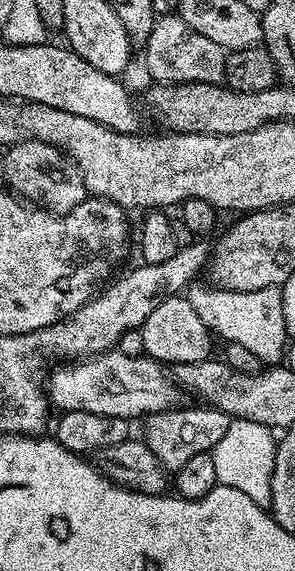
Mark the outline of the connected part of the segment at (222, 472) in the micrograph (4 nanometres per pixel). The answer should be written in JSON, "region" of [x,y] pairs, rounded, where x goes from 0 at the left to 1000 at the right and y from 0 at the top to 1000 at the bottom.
{"region":[[[783,734],[773,744],[773,758],[746,765],[719,792],[719,807],[732,813],[732,835],[742,848],[780,853],[790,860],[831,863],[854,870],[861,881],[885,888],[912,890],[922,870],[922,832],[936,762],[925,753],[868,737],[827,737],[824,734]]]}

